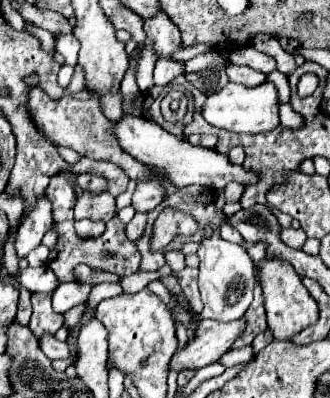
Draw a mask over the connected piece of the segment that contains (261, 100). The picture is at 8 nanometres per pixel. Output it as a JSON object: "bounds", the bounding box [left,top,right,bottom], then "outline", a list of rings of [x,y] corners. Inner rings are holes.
{"bounds":[203,82,279,134],"outline":[[[229,82],[223,90],[211,94],[203,106],[203,116],[209,124],[217,128],[225,128],[231,132],[243,134],[263,134],[271,132],[279,126],[279,98],[273,82],[265,82],[255,88],[247,88],[243,84]]]}

